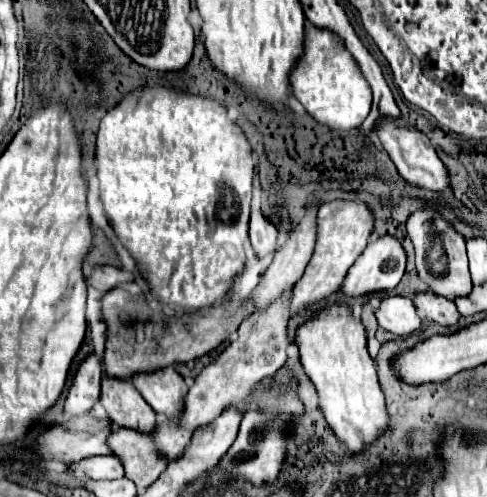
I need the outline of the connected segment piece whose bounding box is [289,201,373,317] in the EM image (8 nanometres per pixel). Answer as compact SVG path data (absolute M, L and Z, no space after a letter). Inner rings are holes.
M333 201L333 203L325 203L319 207L319 211L317 211L317 245L315 245L311 263L307 263L307 271L303 273L299 283L293 287L291 305L289 305L291 317L303 315L311 305L325 303L333 293L339 291L349 267L367 247L367 239L369 239L371 231L373 231L373 217L363 203Z

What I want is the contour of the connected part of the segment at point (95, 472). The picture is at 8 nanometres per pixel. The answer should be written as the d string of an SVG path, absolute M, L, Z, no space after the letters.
M107 455L107 457L91 457L83 459L77 465L73 465L73 471L85 473L87 477L95 481L113 481L123 477L123 463L119 463L119 457Z

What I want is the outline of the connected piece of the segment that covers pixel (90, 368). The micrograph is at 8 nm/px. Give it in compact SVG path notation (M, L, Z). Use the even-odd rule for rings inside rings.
M89 355L75 373L73 385L65 401L65 411L71 411L71 415L89 413L99 403L101 377L103 377L101 361L95 355Z

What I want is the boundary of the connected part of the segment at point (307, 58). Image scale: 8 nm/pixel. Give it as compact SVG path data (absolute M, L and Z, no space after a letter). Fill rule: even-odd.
M309 27L305 31L305 39L305 53L291 73L293 95L317 123L339 135L349 135L359 129L371 111L371 89L363 75L359 75L361 71L353 57L347 55L347 49L331 31Z

